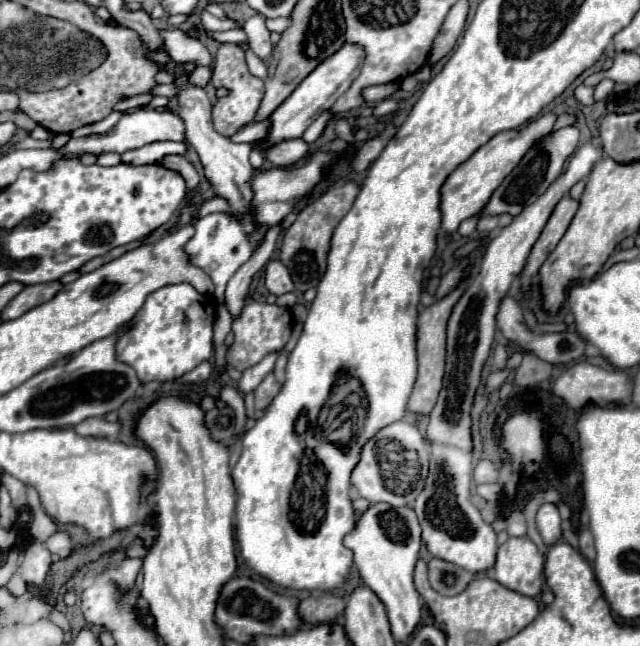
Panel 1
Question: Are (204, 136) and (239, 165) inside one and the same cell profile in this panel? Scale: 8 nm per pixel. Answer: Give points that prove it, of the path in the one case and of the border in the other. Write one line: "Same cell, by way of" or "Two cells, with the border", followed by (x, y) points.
Same cell, by way of (215, 151)

